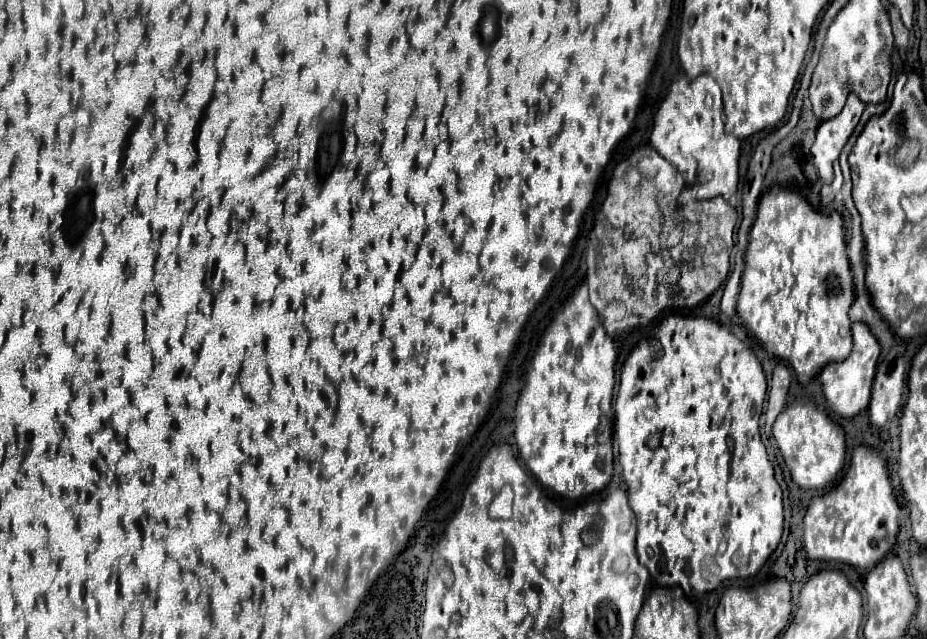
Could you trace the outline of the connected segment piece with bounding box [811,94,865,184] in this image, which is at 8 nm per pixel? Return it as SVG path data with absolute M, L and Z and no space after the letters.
M849 94L843 112L837 118L827 120L819 126L811 154L819 170L819 176L825 184L833 180L833 162L839 160L839 154L845 142L849 140L849 136L853 134L863 110L865 110L865 102L861 102L857 94Z

